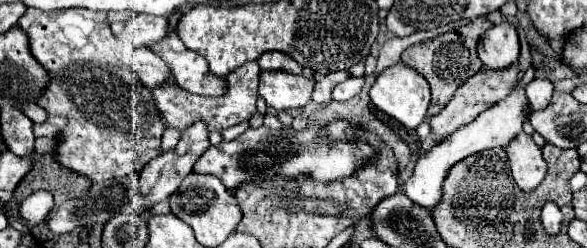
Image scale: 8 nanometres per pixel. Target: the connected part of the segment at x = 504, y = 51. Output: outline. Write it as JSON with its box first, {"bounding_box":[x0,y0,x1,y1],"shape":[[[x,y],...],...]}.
{"bounding_box":[478,22,518,68],"shape":[[[510,22],[492,26],[478,42],[478,56],[484,68],[506,68],[518,60],[518,52],[518,34]]]}

